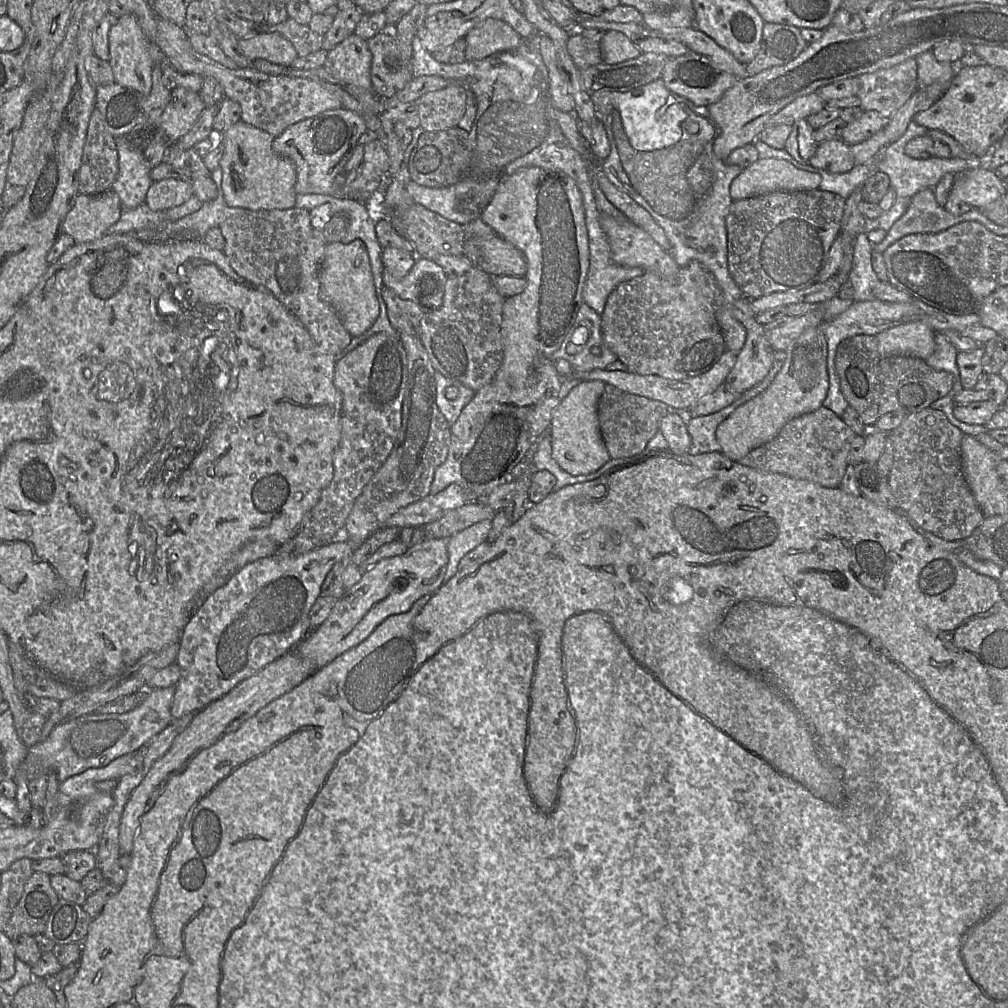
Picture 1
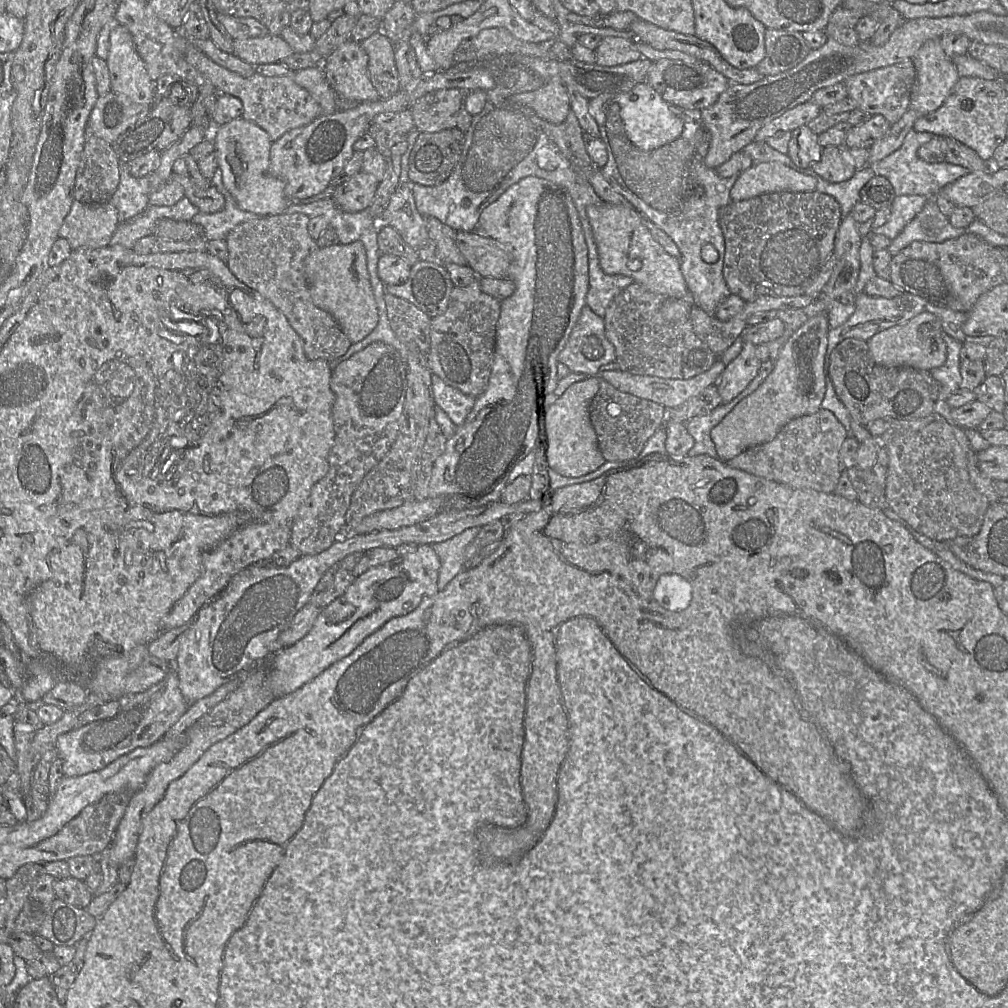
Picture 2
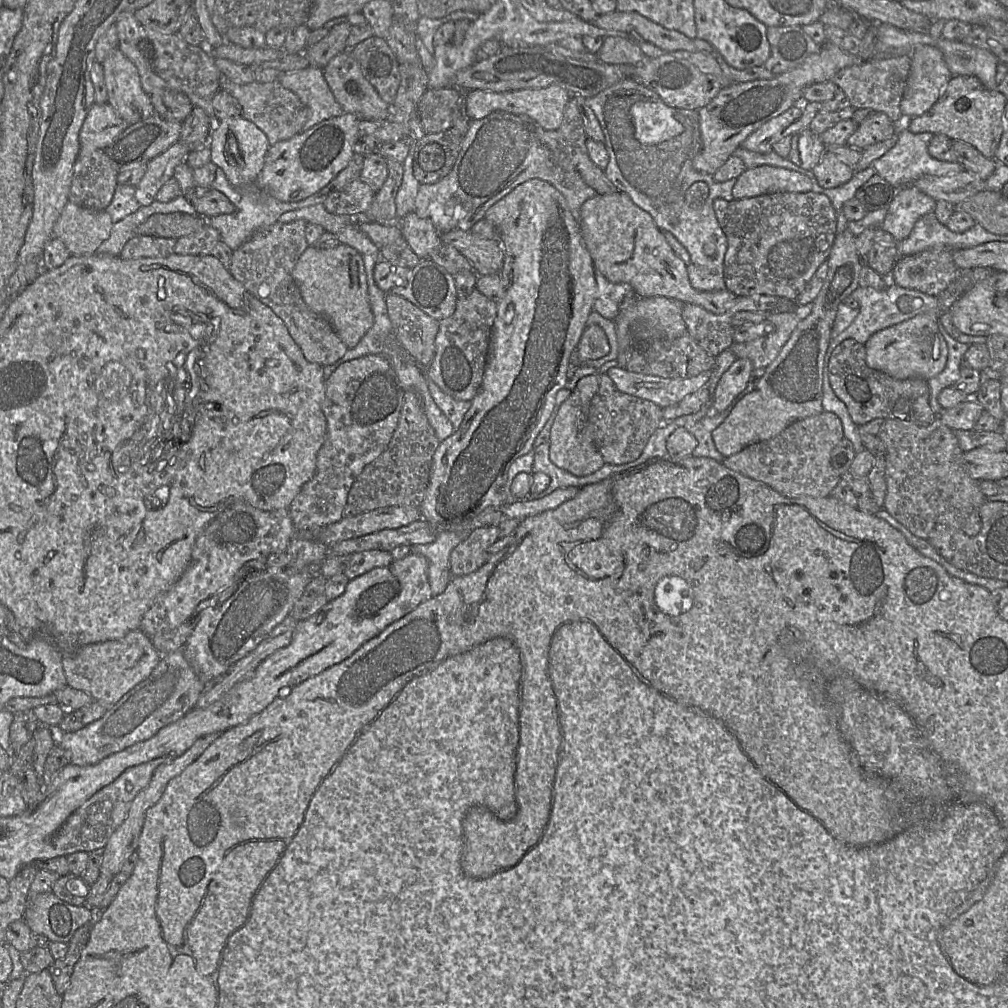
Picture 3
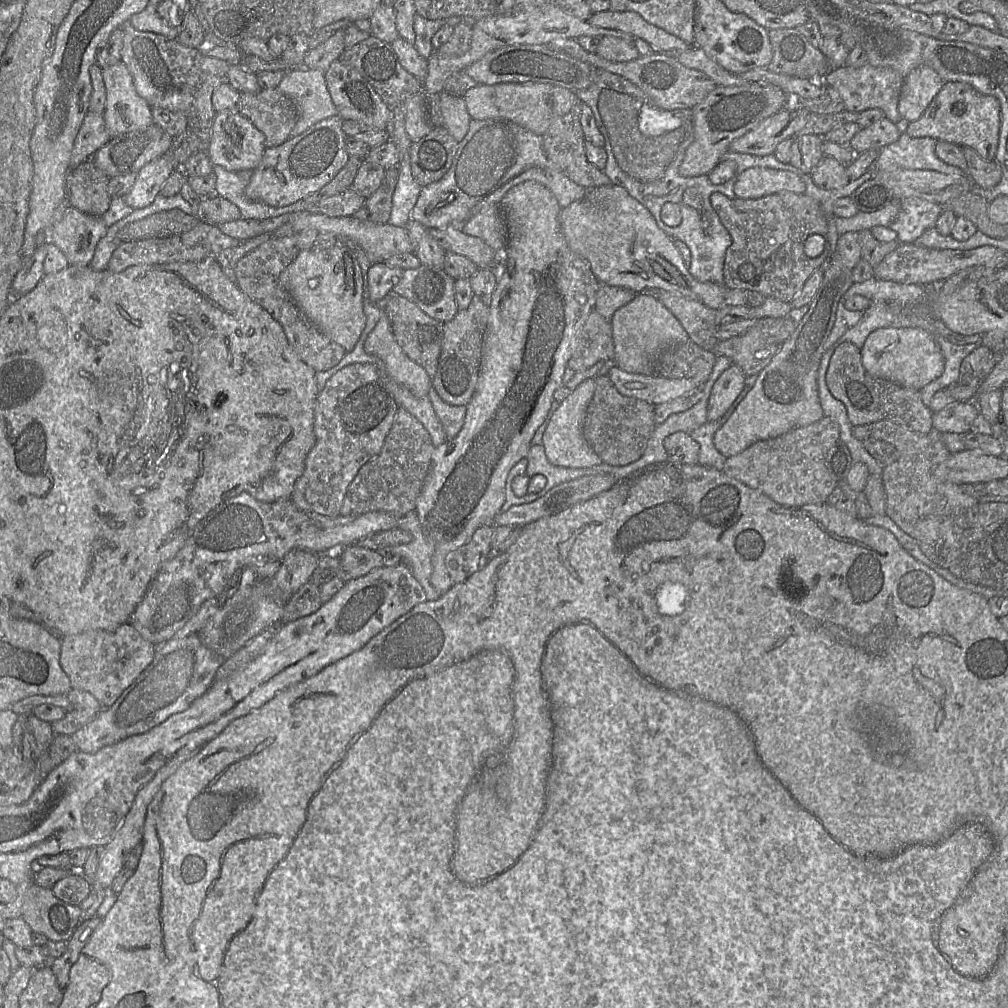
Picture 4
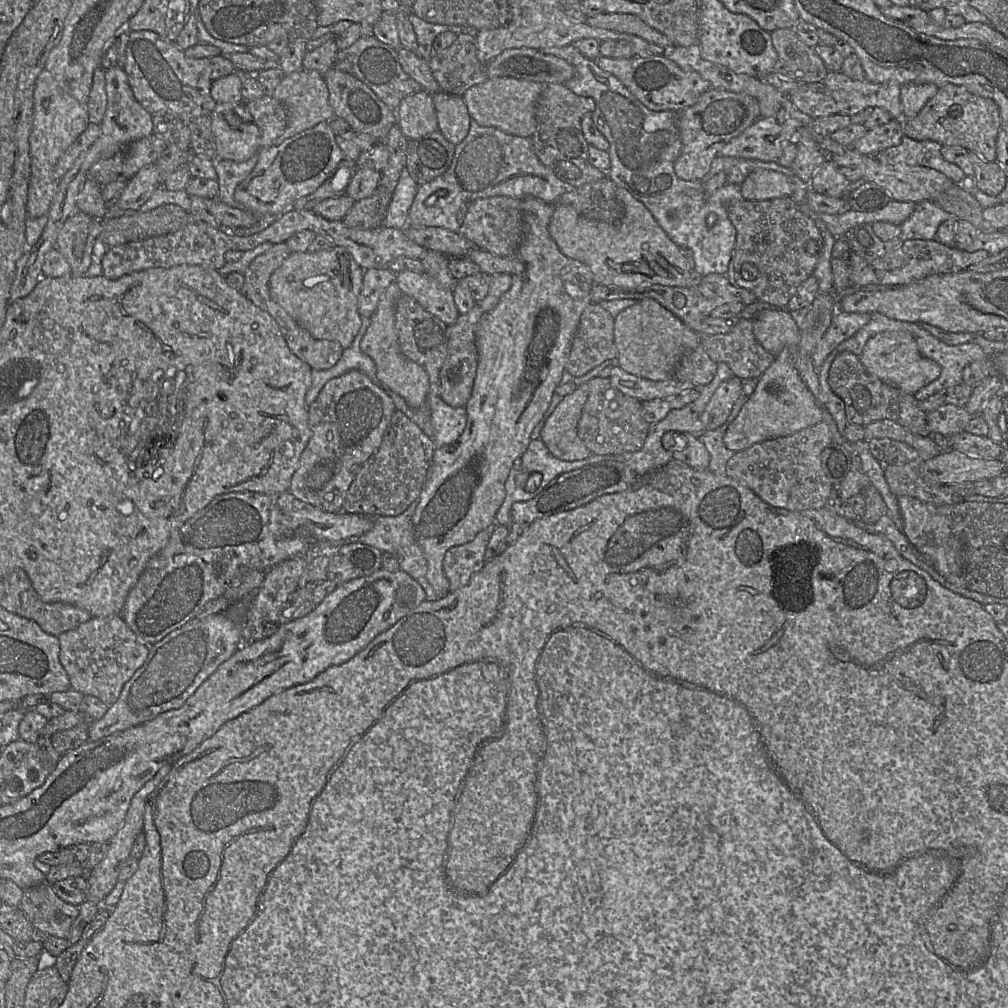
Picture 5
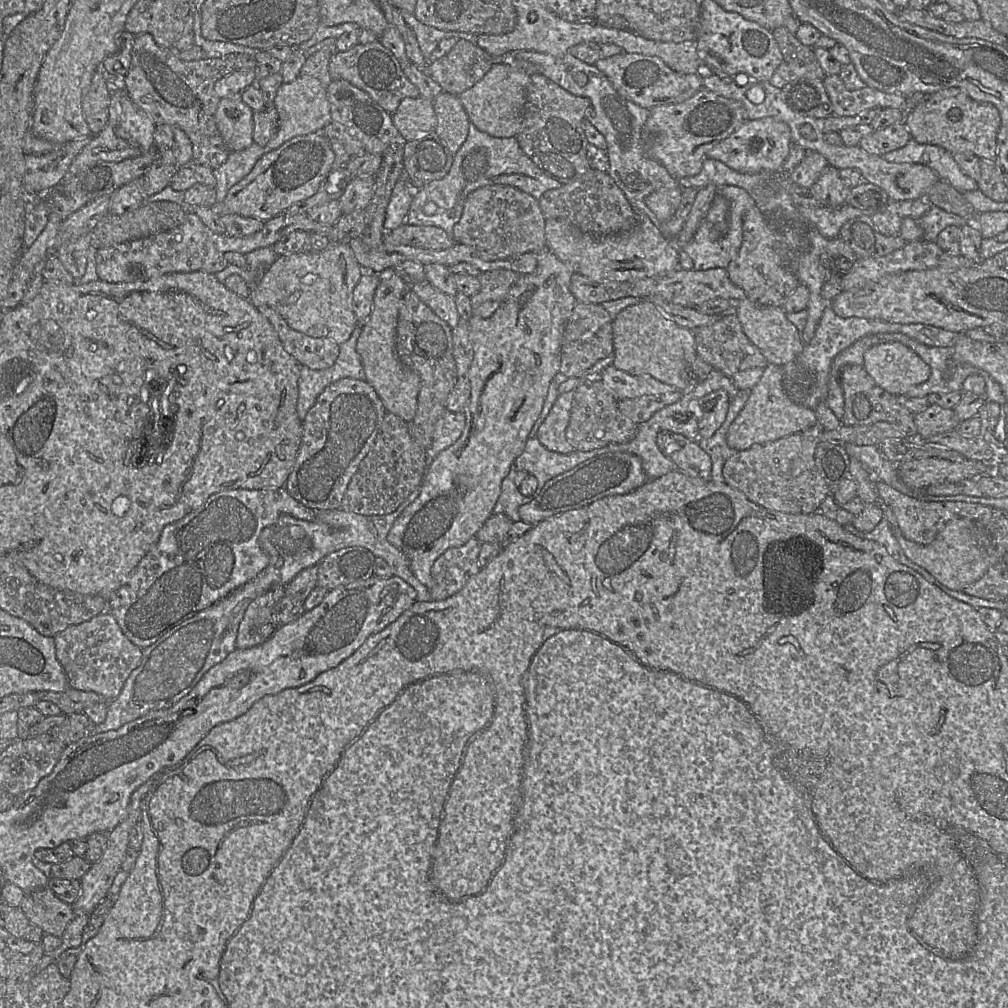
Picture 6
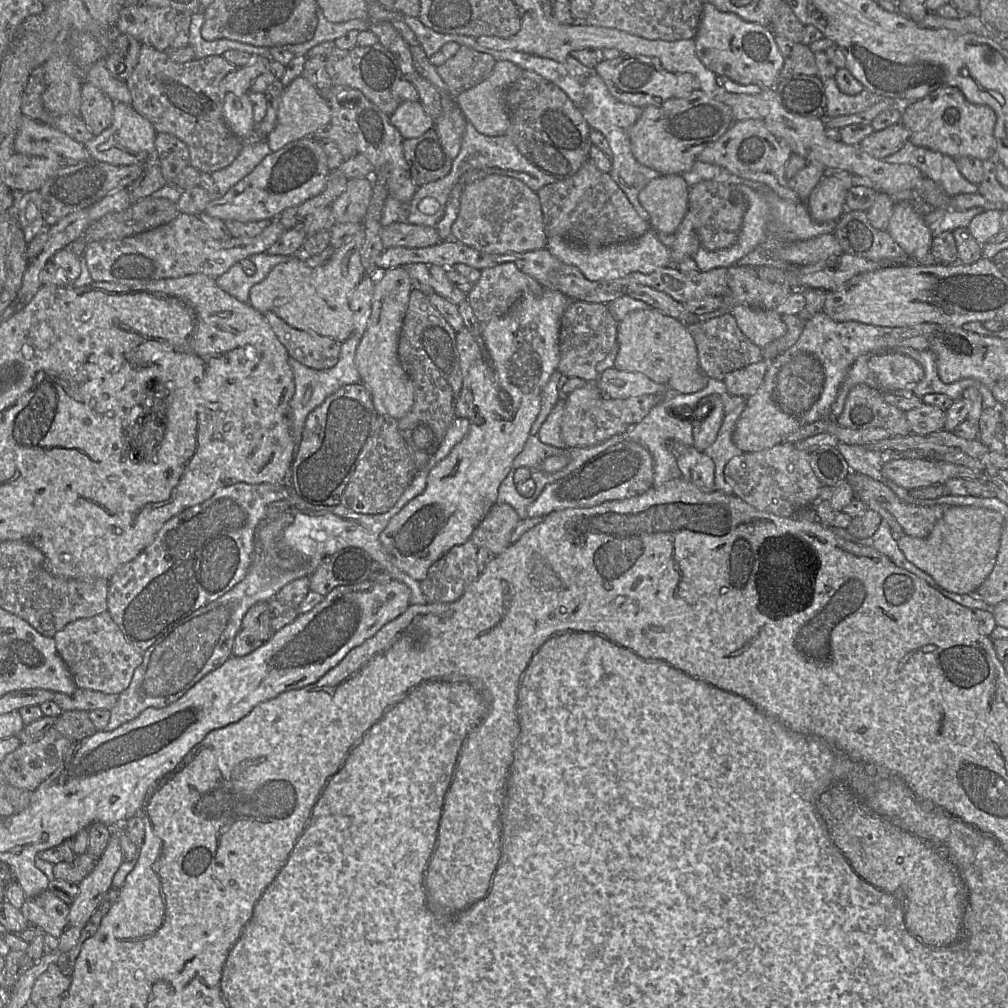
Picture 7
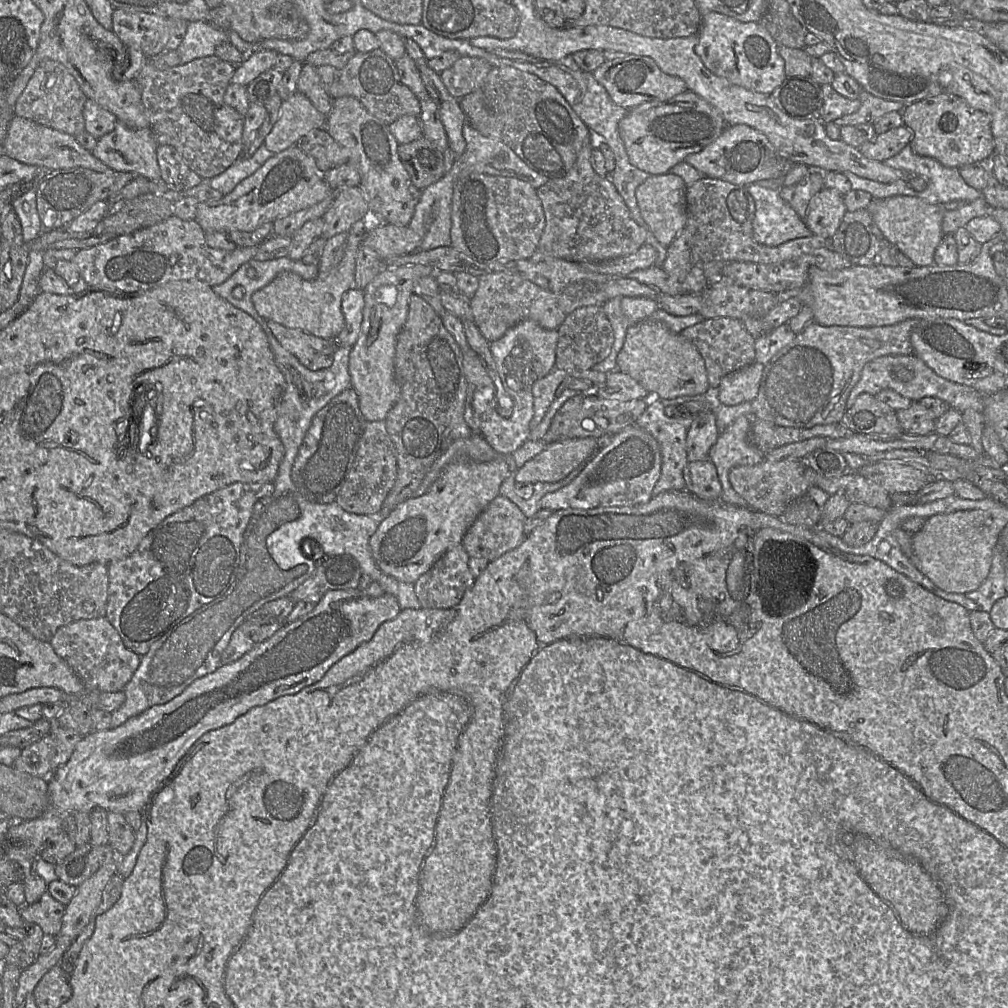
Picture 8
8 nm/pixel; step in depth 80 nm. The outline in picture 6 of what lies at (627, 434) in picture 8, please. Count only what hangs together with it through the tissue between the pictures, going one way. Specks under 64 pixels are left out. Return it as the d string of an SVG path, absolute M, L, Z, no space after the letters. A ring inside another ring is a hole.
M608 452L580 463L575 468L550 479L530 503L519 507L518 512L524 522L537 524L549 517L582 508L604 497L630 493L647 480L641 459L637 455Z

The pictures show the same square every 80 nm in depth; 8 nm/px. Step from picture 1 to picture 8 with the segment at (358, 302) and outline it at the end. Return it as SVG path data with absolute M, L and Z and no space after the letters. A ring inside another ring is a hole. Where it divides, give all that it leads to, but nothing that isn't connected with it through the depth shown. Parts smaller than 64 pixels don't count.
M370 221L354 223L348 231L345 254L328 274L318 274L314 280L304 280L294 272L282 272L268 285L252 295L257 313L266 320L287 328L300 329L314 336L334 341L345 326L341 309L342 296L354 288L356 258L363 239L370 230Z

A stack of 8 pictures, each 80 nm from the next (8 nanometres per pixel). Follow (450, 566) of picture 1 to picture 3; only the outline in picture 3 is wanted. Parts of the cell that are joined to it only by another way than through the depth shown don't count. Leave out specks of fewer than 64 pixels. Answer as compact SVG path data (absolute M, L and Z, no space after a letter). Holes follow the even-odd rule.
M440 531L432 543L410 545L410 553L421 555L427 560L432 596L444 592L451 581L450 554L469 534Z

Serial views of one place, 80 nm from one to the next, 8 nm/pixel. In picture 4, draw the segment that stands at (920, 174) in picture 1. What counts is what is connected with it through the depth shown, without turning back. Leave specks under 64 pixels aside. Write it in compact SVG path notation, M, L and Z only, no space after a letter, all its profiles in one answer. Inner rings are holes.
M903 131L899 139L883 147L872 169L875 171L934 170L947 175L965 174L959 167L949 165L935 154L937 140L914 138Z

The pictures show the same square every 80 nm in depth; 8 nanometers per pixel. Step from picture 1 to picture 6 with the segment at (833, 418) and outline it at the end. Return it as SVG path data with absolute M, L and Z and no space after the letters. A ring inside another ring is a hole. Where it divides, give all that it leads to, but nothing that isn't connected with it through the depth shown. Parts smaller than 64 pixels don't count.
M816 424L776 441L755 444L747 450L737 451L723 466L725 484L767 509L791 514L817 512L831 491L815 463L815 450L823 431L822 426Z

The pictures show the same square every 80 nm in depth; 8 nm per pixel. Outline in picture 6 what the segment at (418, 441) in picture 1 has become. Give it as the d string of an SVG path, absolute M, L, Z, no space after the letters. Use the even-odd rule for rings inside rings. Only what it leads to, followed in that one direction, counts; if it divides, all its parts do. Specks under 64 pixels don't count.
M386 413L375 443L360 462L342 499L344 511L361 515L385 515L394 512L417 487L426 474L426 449L419 446L409 433L407 422Z

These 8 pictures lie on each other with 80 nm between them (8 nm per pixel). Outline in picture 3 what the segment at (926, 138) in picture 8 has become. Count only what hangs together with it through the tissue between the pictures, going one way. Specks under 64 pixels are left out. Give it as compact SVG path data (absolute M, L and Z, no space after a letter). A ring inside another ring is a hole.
M953 76L938 101L923 115L905 119L903 127L912 133L942 134L975 147L983 156L994 159L1003 134L1005 96L987 89L977 77Z

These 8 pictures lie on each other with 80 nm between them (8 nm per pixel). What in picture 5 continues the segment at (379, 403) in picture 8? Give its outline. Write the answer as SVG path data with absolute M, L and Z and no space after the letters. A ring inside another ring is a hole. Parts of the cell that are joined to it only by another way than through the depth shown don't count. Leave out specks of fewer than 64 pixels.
M396 281L388 286L379 300L376 311L371 316L370 325L360 342L360 349L374 361L376 375L382 383L382 388L400 395L411 408L418 408L427 401L429 377L421 365L408 359L400 349L395 328L395 315L397 302L401 295Z

